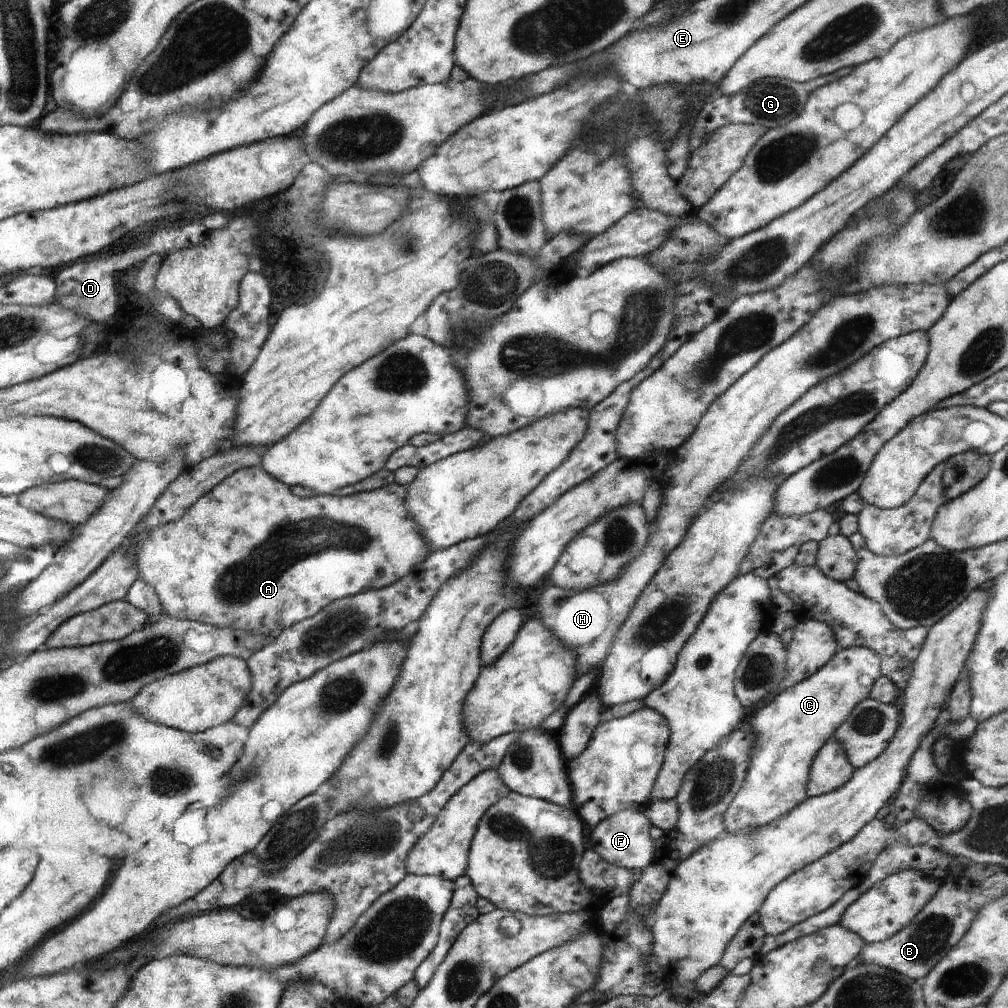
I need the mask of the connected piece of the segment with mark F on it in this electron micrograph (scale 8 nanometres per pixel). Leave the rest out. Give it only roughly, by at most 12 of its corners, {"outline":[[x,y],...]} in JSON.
{"outline":[[643,809],[593,827],[593,850],[609,864],[643,870],[655,840]]}

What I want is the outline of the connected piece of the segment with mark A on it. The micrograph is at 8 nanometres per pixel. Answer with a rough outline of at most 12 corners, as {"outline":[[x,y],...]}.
{"outline":[[232,472],[138,534],[165,615],[277,635],[432,552],[397,483]]}

